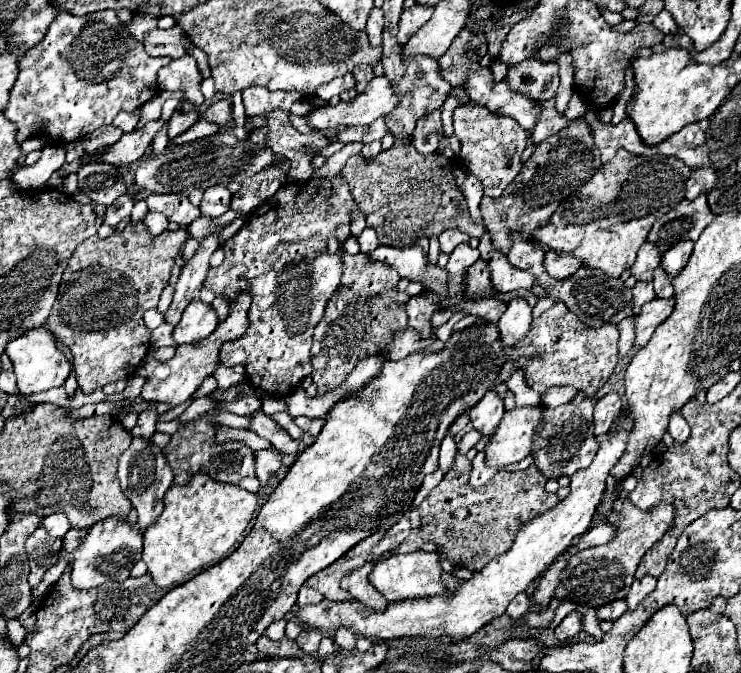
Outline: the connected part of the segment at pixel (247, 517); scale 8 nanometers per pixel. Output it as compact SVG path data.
M194 474L184 486L172 484L164 494L164 512L144 532L142 560L160 588L178 586L204 568L228 556L248 528L256 508L256 494L236 486L220 484L204 474Z

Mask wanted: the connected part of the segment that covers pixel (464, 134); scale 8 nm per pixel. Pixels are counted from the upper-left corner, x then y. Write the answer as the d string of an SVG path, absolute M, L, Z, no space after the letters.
M480 104L456 106L452 120L454 120L454 132L460 140L462 162L466 164L468 172L482 182L484 196L498 198L522 168L522 152L528 140L526 130L520 128L520 124L516 124L512 116L496 116Z

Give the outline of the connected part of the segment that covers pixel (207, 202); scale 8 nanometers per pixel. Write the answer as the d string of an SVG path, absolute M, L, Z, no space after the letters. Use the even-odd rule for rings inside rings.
M218 184L216 188L206 188L200 202L200 214L208 218L222 216L230 208L230 198L232 194L222 184Z

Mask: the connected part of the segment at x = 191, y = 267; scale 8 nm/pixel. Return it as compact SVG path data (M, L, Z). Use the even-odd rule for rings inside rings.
M206 236L204 240L200 240L200 246L196 250L196 254L188 260L188 264L182 268L182 274L178 278L176 284L176 292L174 292L174 300L166 312L166 322L170 322L172 326L178 324L184 308L192 302L200 298L200 290L202 290L202 282L210 270L208 260L210 256L220 248L218 244L218 236Z

